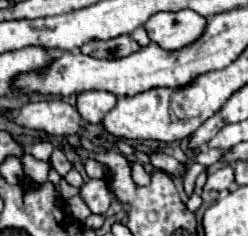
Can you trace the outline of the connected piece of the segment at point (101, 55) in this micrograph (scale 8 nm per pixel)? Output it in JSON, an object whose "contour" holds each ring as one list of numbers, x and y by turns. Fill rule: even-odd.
{"contour":[[120,35,116,39,104,41,104,43,100,43,100,41,86,43,80,51,84,55,92,55,96,59,118,59,118,57,128,57,128,55,140,51,140,45,130,35]]}

